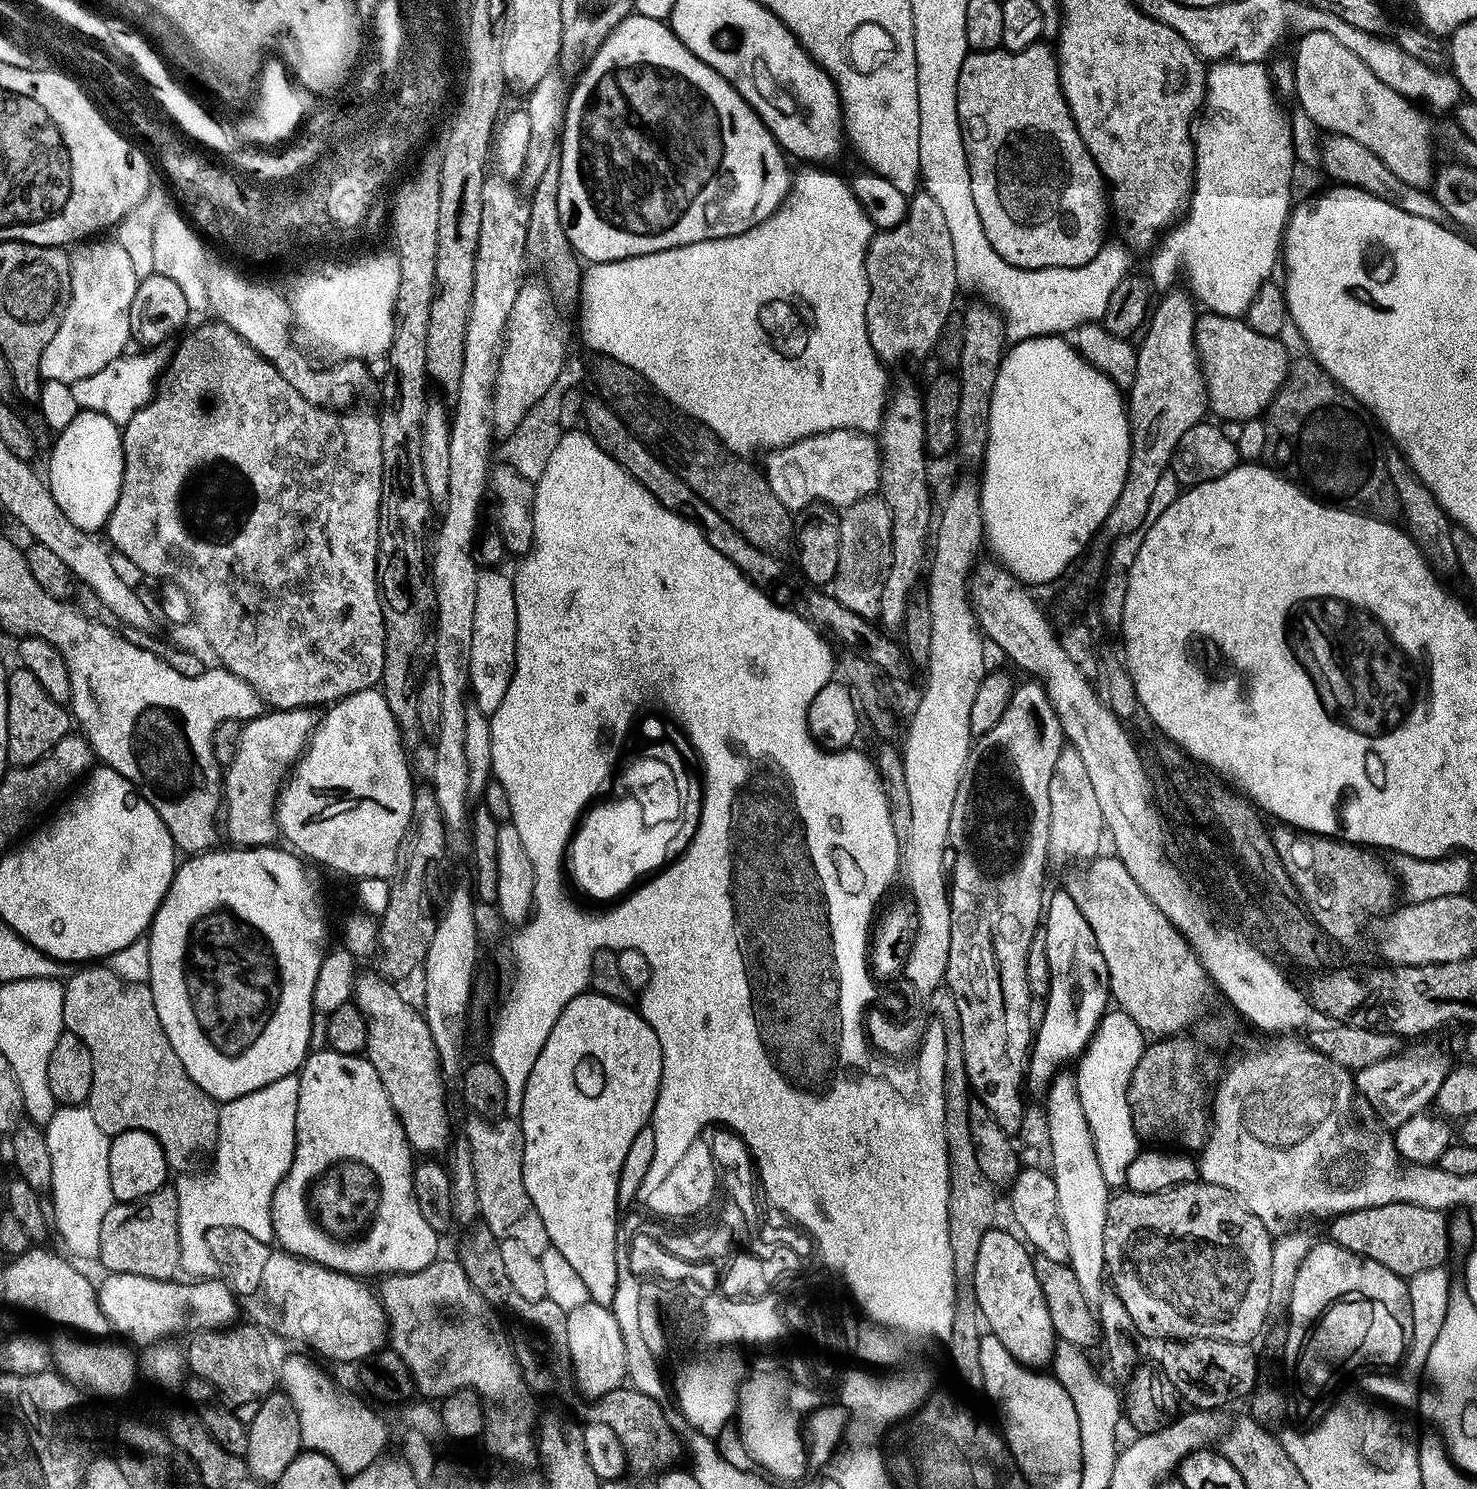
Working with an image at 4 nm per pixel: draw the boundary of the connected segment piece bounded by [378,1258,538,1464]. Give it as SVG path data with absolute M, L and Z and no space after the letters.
M438 1258L430 1266L417 1272L398 1272L379 1281L378 1295L388 1319L388 1336L391 1351L397 1352L406 1362L412 1375L415 1391L421 1397L443 1398L464 1388L476 1393L484 1405L484 1430L482 1441L500 1460L513 1460L516 1464L533 1463L536 1456L534 1429L538 1424L534 1393L524 1380L524 1372L516 1360L513 1341L506 1328L500 1325L491 1304L470 1282L459 1259Z

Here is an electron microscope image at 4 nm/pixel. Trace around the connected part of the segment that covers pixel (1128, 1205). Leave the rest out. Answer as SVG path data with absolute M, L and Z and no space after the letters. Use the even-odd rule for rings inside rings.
M1199 1178L1161 1192L1120 1191L1111 1197L1106 1210L1105 1265L1107 1275L1110 1277L1110 1284L1125 1304L1130 1318L1133 1319L1135 1331L1144 1338L1160 1336L1161 1341L1189 1340L1190 1338L1214 1338L1239 1344L1255 1341L1255 1336L1260 1331L1260 1335L1265 1331L1272 1307L1270 1302L1270 1266L1272 1265L1274 1236L1268 1231L1266 1225L1233 1192L1217 1184L1205 1184Z

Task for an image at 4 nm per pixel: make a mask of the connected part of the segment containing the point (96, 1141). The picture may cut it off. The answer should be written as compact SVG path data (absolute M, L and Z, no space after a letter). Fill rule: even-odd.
M87 1106L57 1107L56 1113L43 1129L43 1134L46 1146L50 1146L50 1216L54 1221L54 1232L56 1228L61 1242L73 1252L73 1257L81 1256L84 1260L95 1261L100 1255L102 1218L106 1218L106 1210L110 1210L114 1203L110 1186L110 1138L100 1129L98 1122L94 1122L94 1114L90 1114Z

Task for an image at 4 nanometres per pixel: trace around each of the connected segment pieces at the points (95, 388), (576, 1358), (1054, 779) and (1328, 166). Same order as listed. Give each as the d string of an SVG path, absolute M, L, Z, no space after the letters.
M141 350L135 355L123 354L116 360L102 367L97 373L74 381L72 393L74 402L78 402L81 410L97 412L110 418L117 426L123 426L134 418L139 408L145 408L157 391L156 379L164 368L164 356L160 350Z
M582 1302L567 1312L567 1318L566 1338L575 1387L579 1391L581 1388L588 1398L604 1396L621 1387L629 1375L630 1365L626 1342L615 1311L607 1304Z
M1064 746L1056 760L1054 770L1049 785L1050 797L1050 834L1049 834L1049 853L1051 855L1062 856L1064 858L1090 858L1100 849L1100 840L1106 830L1106 817L1101 808L1097 790L1094 788L1092 773L1082 760L1082 756L1076 748Z
M1328 134L1319 141L1319 149L1319 167L1324 167L1325 172L1334 179L1331 181L1337 185L1366 190L1370 194L1398 206L1398 210L1406 210L1406 214L1414 214L1418 218L1430 218L1438 221L1445 219L1442 206L1431 191L1423 188L1411 188L1409 184L1402 182L1402 178L1398 178L1398 174L1394 174L1394 170L1390 170L1386 166L1386 162L1382 162L1382 158L1378 158L1378 154L1366 150L1366 146L1362 146L1362 142L1354 142L1354 138Z

